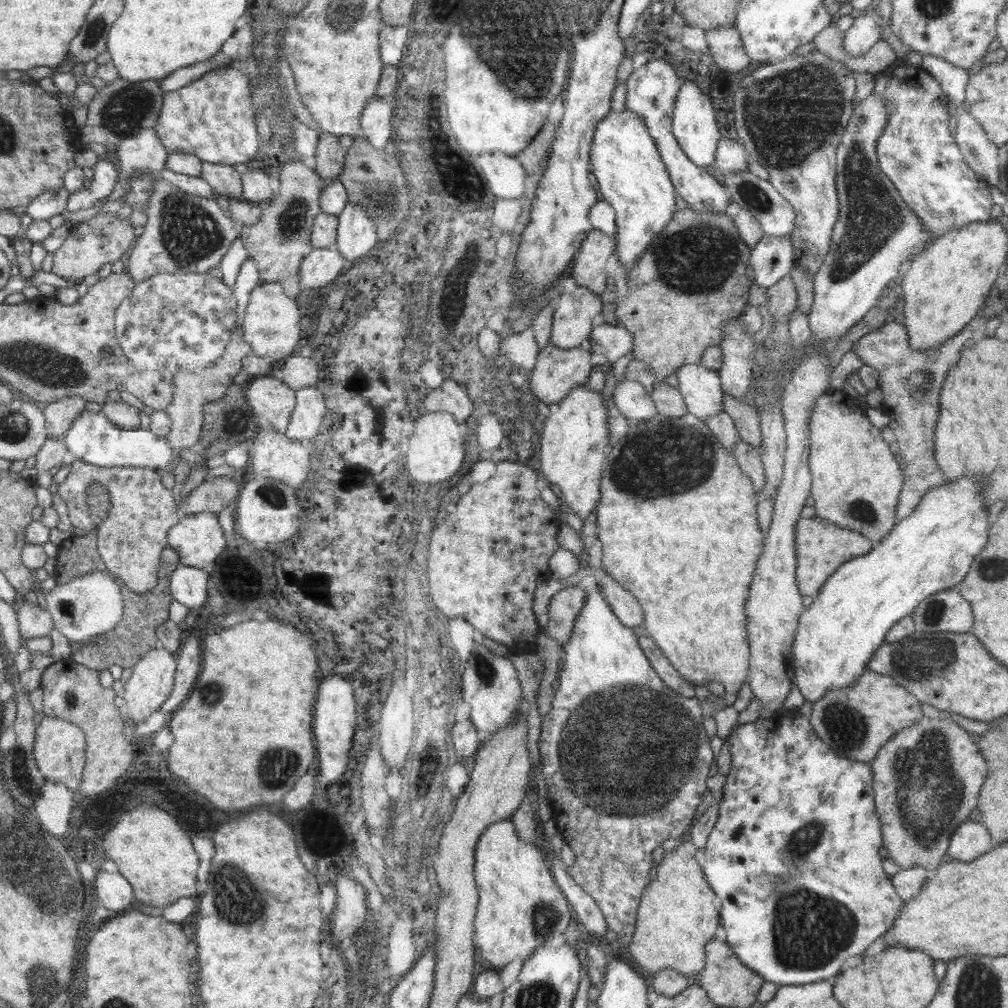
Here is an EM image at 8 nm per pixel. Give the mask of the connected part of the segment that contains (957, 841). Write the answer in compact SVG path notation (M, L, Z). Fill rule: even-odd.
M968 819L952 833L947 858L970 862L990 851L993 843L988 829L982 822Z

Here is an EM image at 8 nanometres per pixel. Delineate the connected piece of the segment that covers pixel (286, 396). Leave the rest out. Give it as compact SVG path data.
M270 375L250 377L244 387L247 403L256 416L285 434L296 406L296 391Z

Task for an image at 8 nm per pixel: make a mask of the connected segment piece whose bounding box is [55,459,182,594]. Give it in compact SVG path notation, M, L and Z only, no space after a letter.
M76 459L69 467L70 472L66 480L55 487L66 502L72 526L85 531L90 540L96 542L98 554L104 561L107 571L118 582L135 593L143 594L153 589L158 582L156 574L160 568L161 552L168 546L168 531L182 516L177 510L172 490L162 485L160 473L150 466L104 467Z

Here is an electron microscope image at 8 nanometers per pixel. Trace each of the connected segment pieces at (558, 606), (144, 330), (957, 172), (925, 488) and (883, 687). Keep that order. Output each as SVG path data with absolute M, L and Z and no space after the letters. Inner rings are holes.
M576 585L554 594L548 607L546 632L563 647L572 634L577 614L582 610L587 594Z
M159 273L139 282L130 291L130 294L126 296L120 303L120 306L115 312L115 336L117 337L118 344L122 348L124 355L126 355L133 365L144 372L163 372L168 371L175 375L179 370L185 370L186 372L200 372L205 368L208 368L218 360L226 349L226 344L230 340L231 332L235 329L235 323L239 322L239 316L237 314L237 300L234 296L233 289L224 284L224 281L219 278L212 277L209 273L205 274L169 274Z
M899 60L881 73L875 74L873 92L885 98L885 106L889 112L886 126L877 140L876 160L882 172L894 184L899 196L906 202L906 206L914 210L916 220L920 220L922 228L930 234L929 244L954 229L959 230L971 223L992 220L994 204L990 194L991 185L966 164L958 148L955 136L949 129L950 115L947 106L950 100L940 83L921 66Z
M892 321L881 328L860 338L851 348L864 365L872 366L879 374L879 388L884 395L883 403L888 412L892 412L893 420L890 428L894 431L896 457L903 467L904 482L896 507L897 520L906 518L917 507L921 498L934 487L946 485L948 480L944 472L939 470L935 459L935 426L939 415L939 392L947 372L960 358L961 350L974 344L973 331L970 324L958 335L930 350L913 350L909 347L908 332L901 323ZM912 372L928 372L932 378L932 390L924 392L920 398L910 394L905 382Z
M867 669L854 684L850 684L846 688L833 687L832 690L826 691L825 696L822 696L822 699L818 700L812 706L812 715L809 716L809 724L816 736L818 736L818 739L822 740L828 748L834 750L840 756L871 763L880 748L896 732L911 727L911 724L917 723L922 718L924 718L922 704L911 692L908 692L900 684L897 684L890 676Z

